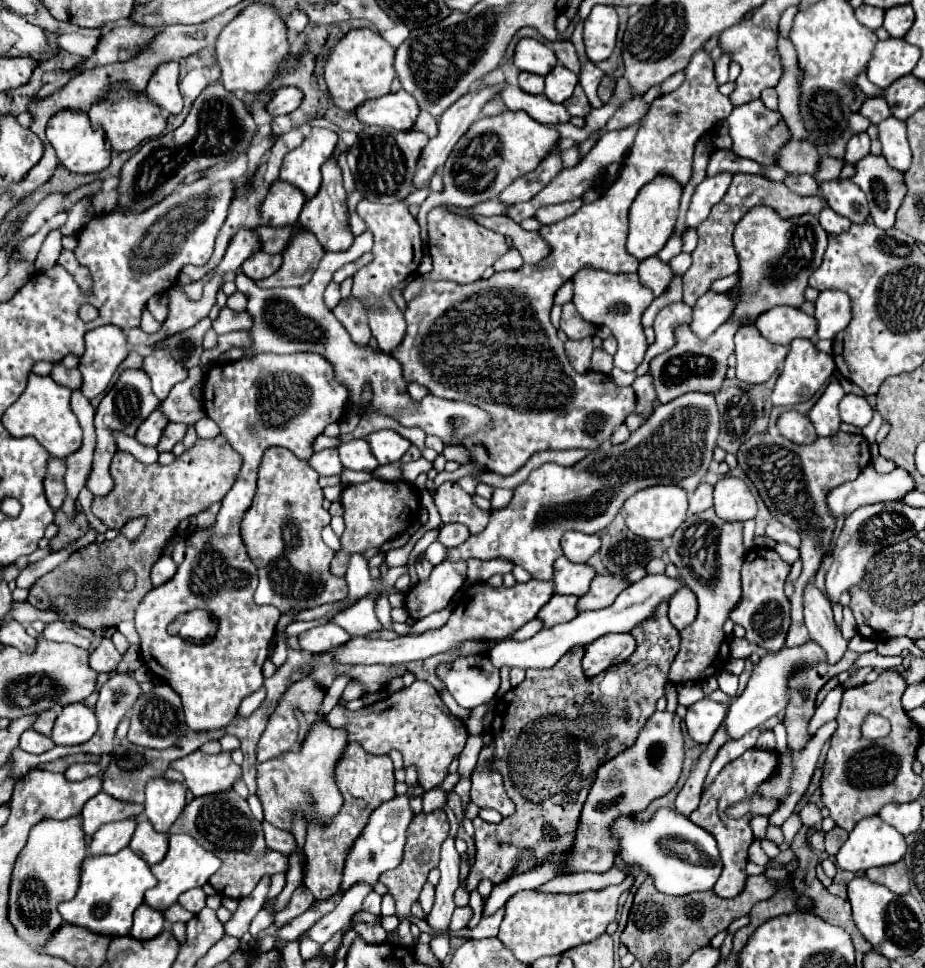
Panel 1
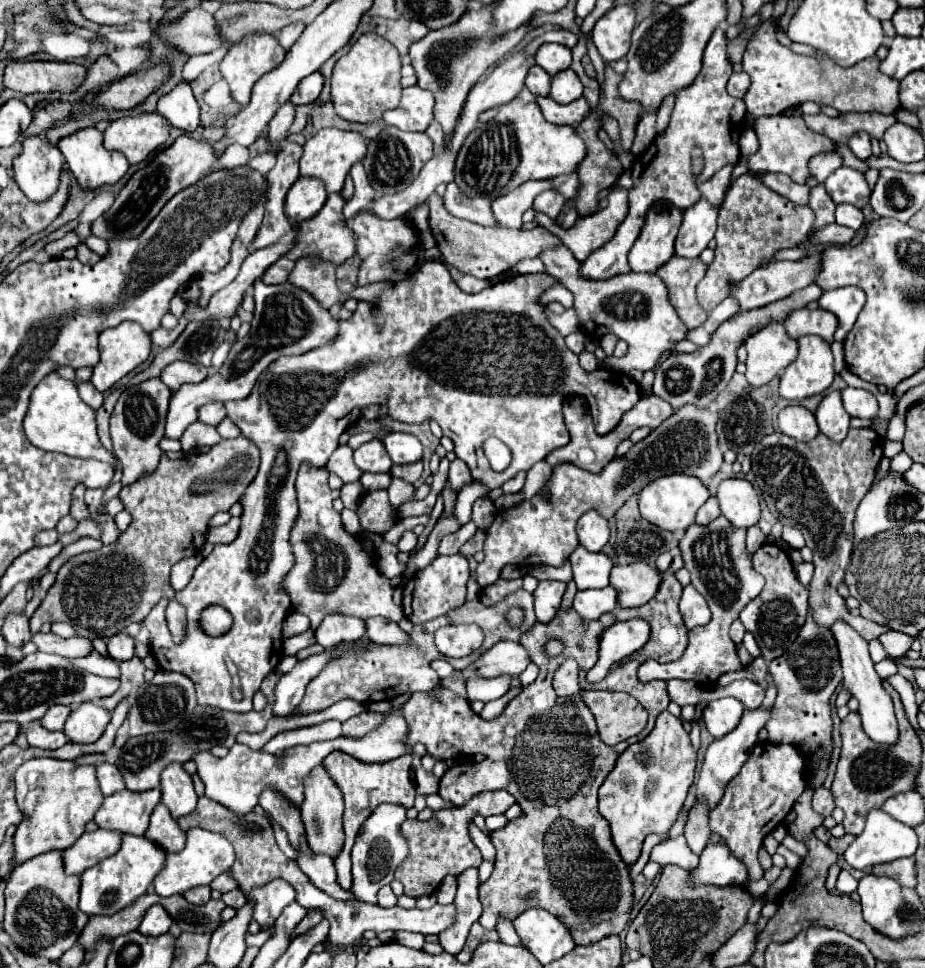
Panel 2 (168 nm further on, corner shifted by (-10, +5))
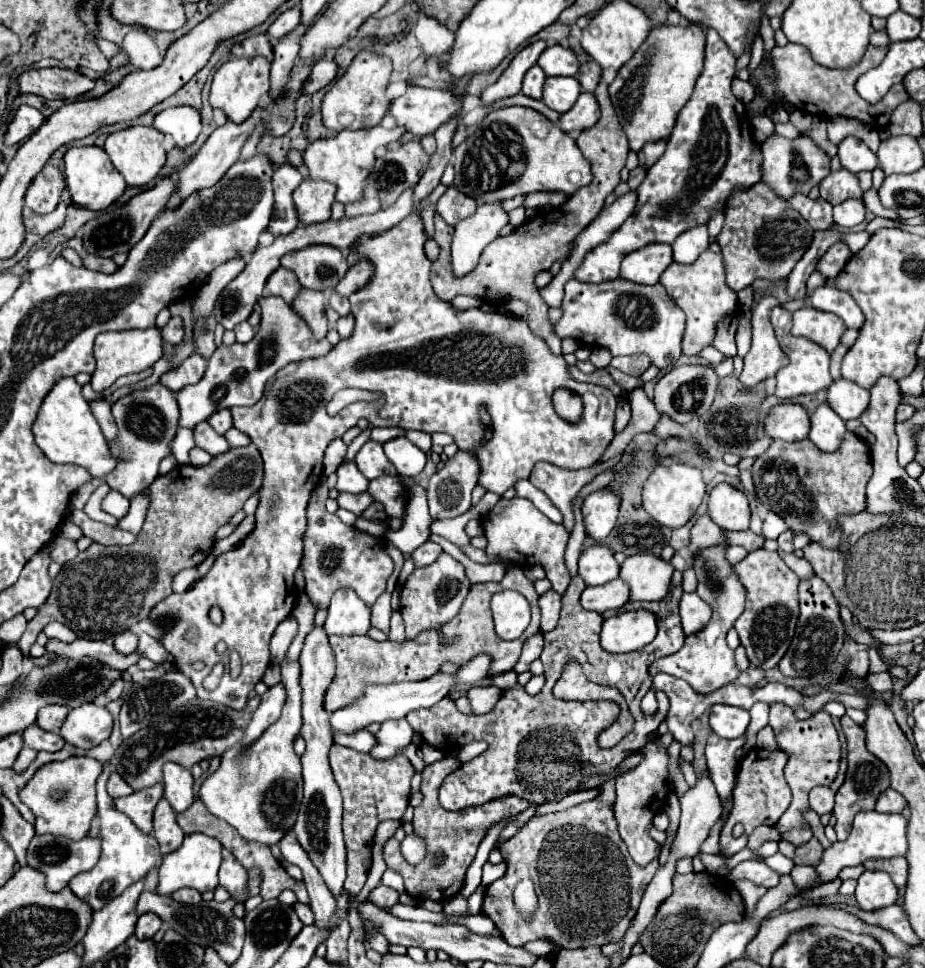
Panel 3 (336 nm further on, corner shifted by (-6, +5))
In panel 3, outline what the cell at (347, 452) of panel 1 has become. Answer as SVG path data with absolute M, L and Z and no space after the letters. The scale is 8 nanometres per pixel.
M366 441L364 447L356 455L356 465L364 477L370 481L382 475L396 475L394 465L390 465L388 457L384 455L384 449L376 441Z

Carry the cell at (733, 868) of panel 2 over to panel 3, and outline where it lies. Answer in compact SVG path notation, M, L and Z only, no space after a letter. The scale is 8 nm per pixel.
M742 861L738 863L730 875L728 875L730 881L738 881L738 879L750 879L758 885L764 885L764 887L774 887L778 885L780 881L780 873L770 869L764 861Z

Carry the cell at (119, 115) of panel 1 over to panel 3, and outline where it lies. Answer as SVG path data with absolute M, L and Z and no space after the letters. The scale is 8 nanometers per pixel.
M128 127L110 133L104 151L108 153L112 165L122 173L128 187L144 187L160 173L160 169L166 163L166 151L162 147L162 141L164 141L162 133L158 133L154 127Z

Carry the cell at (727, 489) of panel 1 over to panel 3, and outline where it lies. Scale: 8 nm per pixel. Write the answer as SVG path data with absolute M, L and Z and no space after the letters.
M720 483L708 495L708 515L726 531L746 531L750 525L748 497L736 487Z

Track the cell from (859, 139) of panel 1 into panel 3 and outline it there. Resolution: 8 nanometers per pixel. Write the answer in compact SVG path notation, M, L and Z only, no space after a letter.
M848 137L840 143L838 147L838 157L844 169L850 173L860 173L860 171L874 171L878 167L876 155L858 139Z

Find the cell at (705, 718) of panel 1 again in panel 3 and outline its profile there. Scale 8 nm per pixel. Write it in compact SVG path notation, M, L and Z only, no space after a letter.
M714 705L710 713L710 727L716 735L724 739L736 739L746 733L746 727L750 723L750 713L740 707L728 707L728 705Z

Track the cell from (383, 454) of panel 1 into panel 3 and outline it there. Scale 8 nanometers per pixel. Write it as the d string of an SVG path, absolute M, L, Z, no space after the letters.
M398 437L384 443L384 451L400 475L416 477L426 465L426 453L420 451L406 437Z

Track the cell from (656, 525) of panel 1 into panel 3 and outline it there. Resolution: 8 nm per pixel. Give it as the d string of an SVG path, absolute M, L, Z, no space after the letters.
M666 461L666 463L660 463L646 479L642 505L658 523L674 529L674 527L682 527L696 513L704 495L706 495L706 485L702 481L700 469L692 465L676 463L676 461Z

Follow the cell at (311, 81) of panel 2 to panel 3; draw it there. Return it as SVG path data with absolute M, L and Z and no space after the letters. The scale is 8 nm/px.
M330 53L314 65L314 73L310 75L310 81L306 81L304 93L310 95L324 89L328 83L336 79L336 73L338 73L338 63L334 61L334 53Z

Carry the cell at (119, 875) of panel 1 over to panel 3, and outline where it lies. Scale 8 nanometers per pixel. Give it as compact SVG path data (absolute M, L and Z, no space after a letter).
M104 765L104 773L98 779L98 817L100 817L100 841L102 841L102 853L100 861L94 869L76 875L68 887L76 897L82 901L88 901L92 909L100 909L114 897L118 897L126 887L130 887L134 881L142 879L152 867L156 867L158 859L158 841L152 835L142 833L124 813L120 813L114 807L114 799L106 793L106 781L110 777L110 767Z

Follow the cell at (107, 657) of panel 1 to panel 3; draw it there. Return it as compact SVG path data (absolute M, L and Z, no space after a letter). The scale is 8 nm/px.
M122 631L114 637L114 647L118 649L118 653L134 653L138 647L138 637L132 631Z

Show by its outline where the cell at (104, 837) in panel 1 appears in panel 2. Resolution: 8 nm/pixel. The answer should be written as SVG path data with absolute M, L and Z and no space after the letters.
M96 829L94 833L84 833L72 847L68 847L64 851L64 869L68 875L80 875L84 873L88 867L96 865L98 861L110 857L112 853L116 853L122 845L122 833L118 831L110 831L110 829Z

